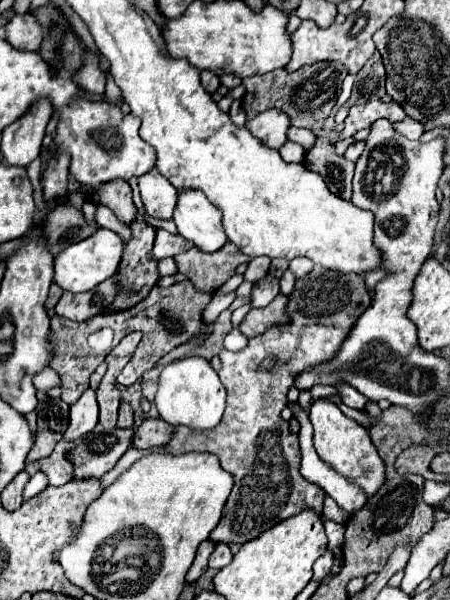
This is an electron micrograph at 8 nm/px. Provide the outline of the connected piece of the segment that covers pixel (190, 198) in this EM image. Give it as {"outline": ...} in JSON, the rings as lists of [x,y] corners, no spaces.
{"outline":[[[181,192],[173,220],[179,234],[193,242],[201,252],[217,252],[225,246],[227,234],[221,222],[221,210],[207,200],[203,192]]]}

